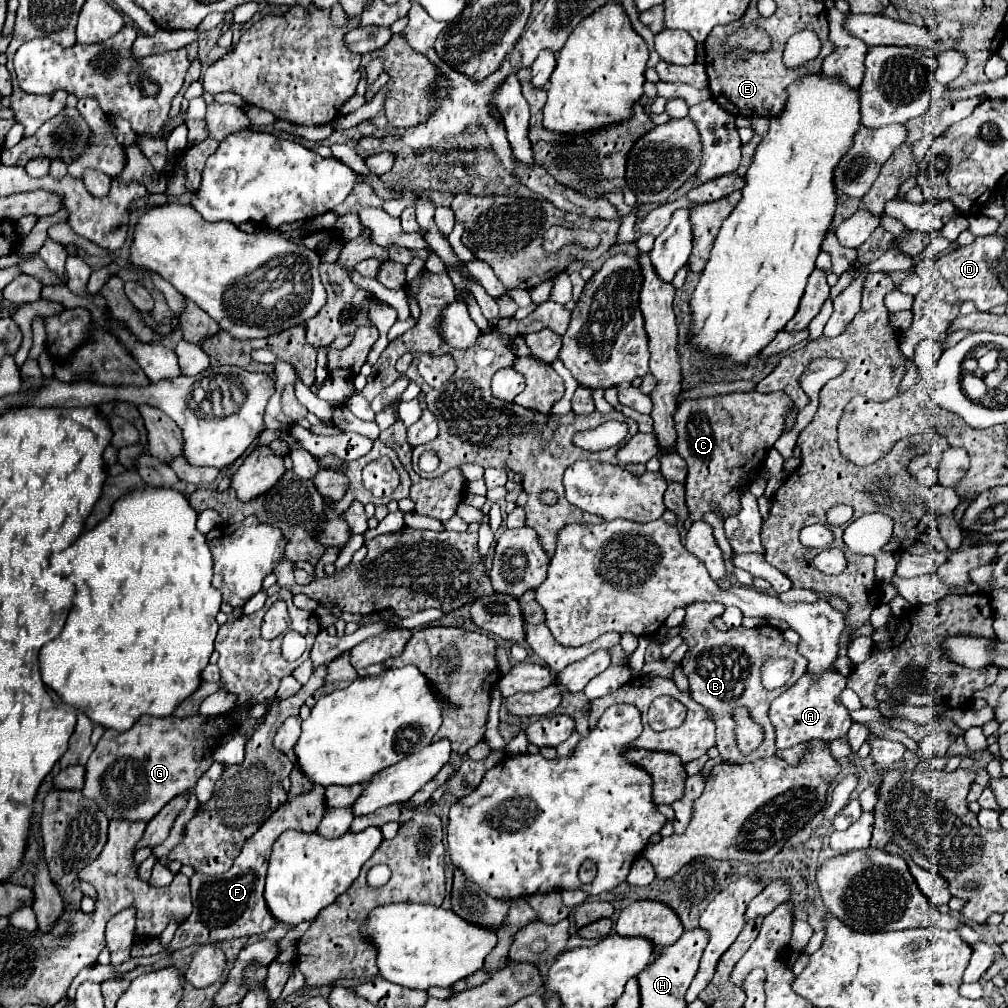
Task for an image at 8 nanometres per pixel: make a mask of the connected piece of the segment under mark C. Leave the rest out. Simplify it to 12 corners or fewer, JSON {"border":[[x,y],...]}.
{"border":[[784,391],[678,403],[694,521],[738,511],[782,435]]}

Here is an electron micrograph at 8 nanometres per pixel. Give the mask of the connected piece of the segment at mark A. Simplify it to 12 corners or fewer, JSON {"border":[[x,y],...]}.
{"border":[[832,665],[772,701],[776,747],[832,741],[852,725]]}

